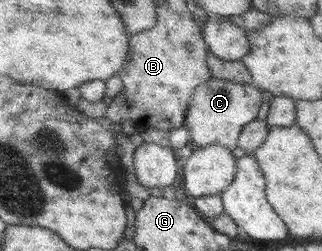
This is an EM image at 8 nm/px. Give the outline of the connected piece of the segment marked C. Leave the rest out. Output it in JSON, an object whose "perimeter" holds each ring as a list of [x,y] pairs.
{"perimeter":[[[210,79],[197,89],[189,110],[186,128],[191,141],[199,147],[222,145],[228,150],[238,148],[238,137],[244,125],[255,121],[262,103],[262,89],[254,84],[234,83],[226,79]]]}

